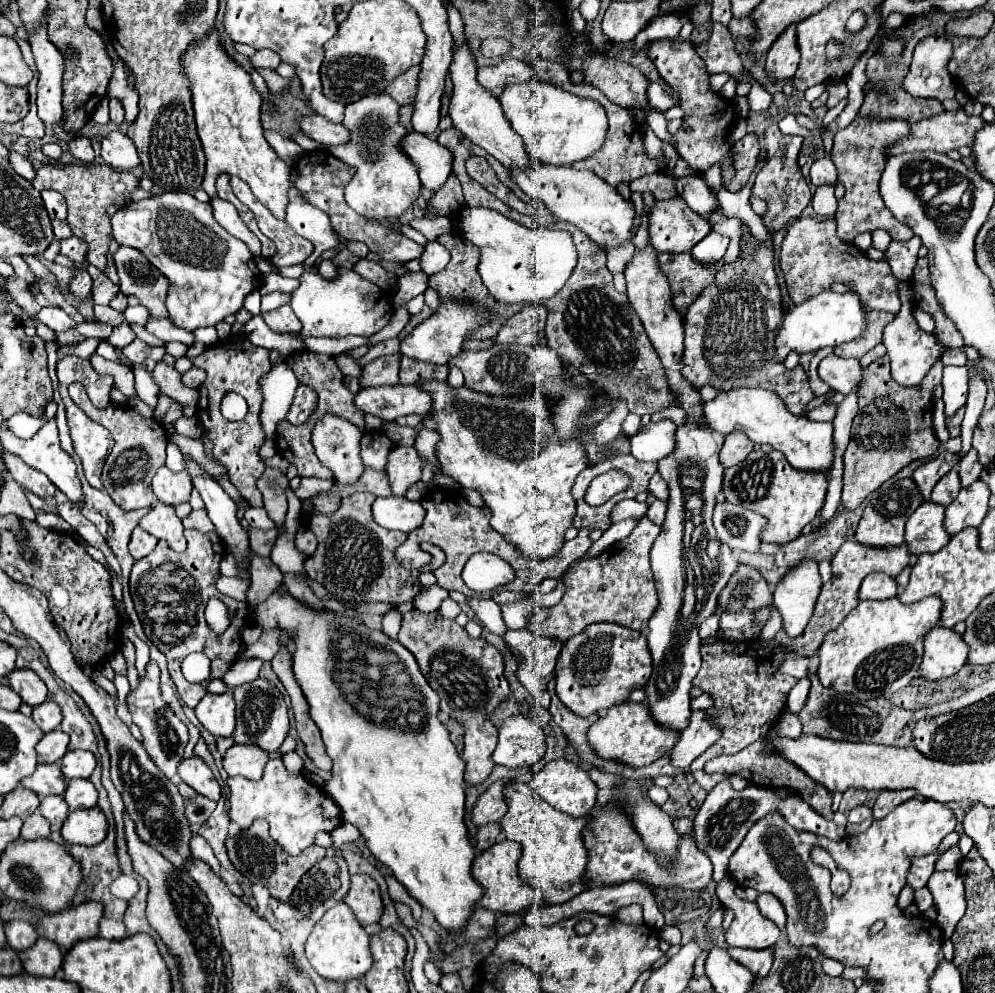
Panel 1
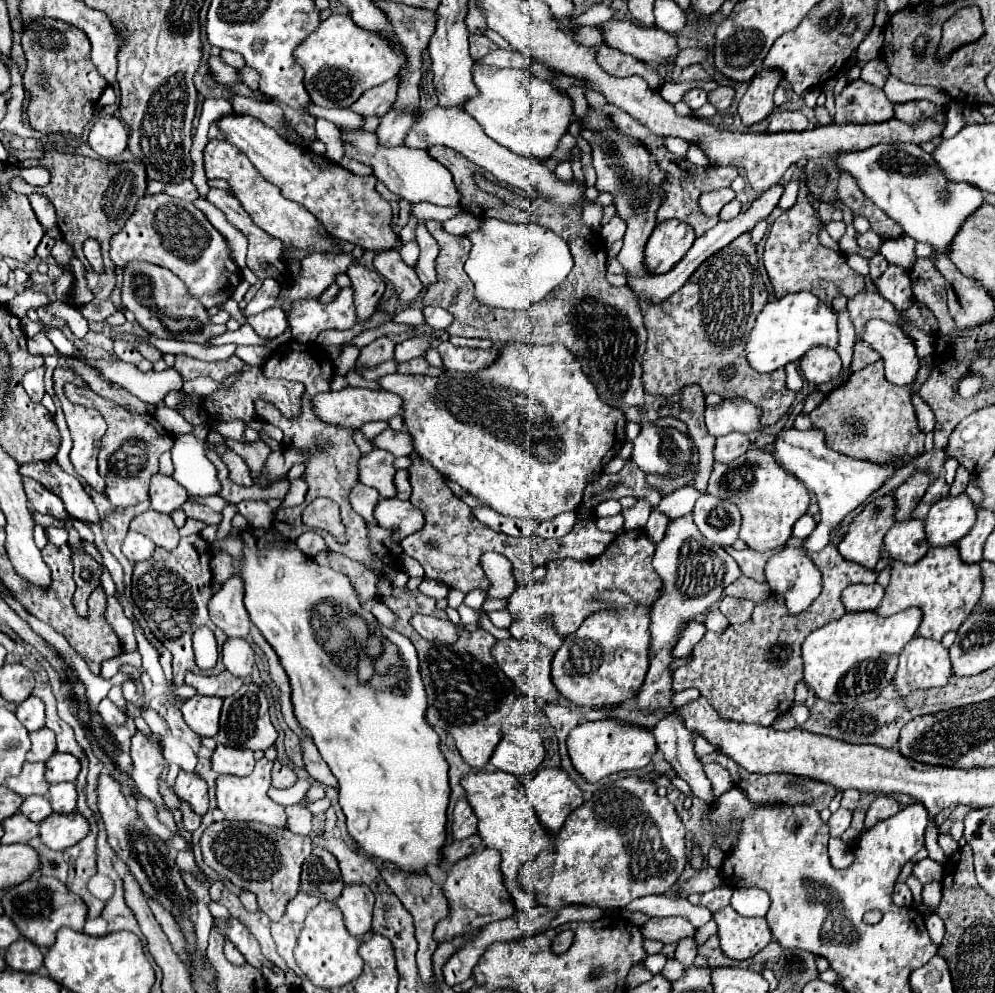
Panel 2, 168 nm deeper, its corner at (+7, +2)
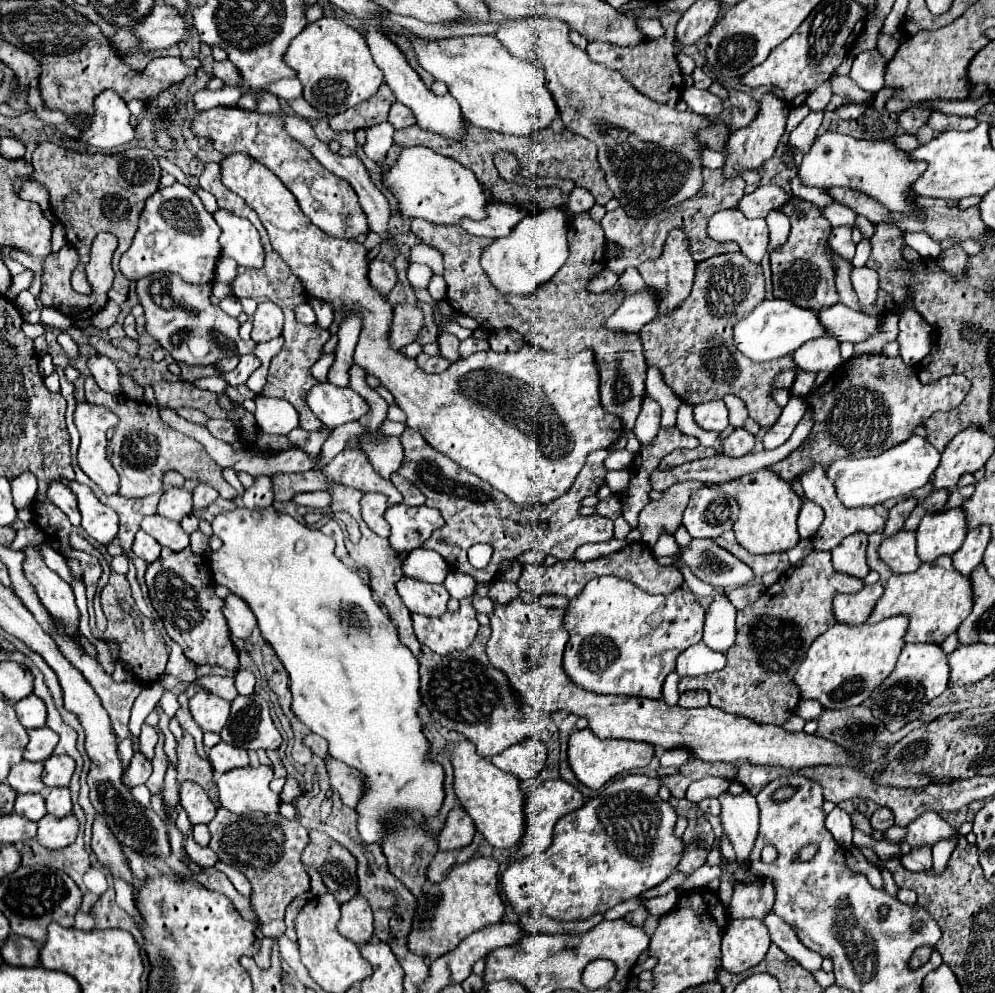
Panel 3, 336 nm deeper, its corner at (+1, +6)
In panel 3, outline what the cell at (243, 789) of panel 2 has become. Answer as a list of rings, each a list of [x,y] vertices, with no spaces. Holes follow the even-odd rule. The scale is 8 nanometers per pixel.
[[[261,764],[257,768],[245,766],[229,770],[217,780],[219,802],[223,808],[235,814],[249,812],[277,814],[281,800],[275,792],[271,792],[269,788],[271,780],[273,768],[267,764]]]

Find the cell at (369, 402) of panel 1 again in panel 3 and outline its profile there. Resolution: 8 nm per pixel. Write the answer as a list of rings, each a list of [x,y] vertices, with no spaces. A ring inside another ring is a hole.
[[[321,382],[319,386],[313,386],[307,394],[307,404],[311,412],[331,430],[359,420],[363,414],[369,412],[365,398],[361,398],[347,386],[333,386],[331,382]]]

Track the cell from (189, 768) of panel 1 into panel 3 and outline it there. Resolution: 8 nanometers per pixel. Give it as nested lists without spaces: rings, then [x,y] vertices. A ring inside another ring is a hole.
[[[183,782],[179,798],[191,824],[207,824],[215,818],[215,804],[209,800],[207,792],[197,782]]]

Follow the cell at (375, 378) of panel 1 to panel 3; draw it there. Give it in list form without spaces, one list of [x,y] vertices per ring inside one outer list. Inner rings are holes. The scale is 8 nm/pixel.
[[[401,304],[393,310],[393,322],[389,328],[389,344],[391,348],[399,350],[405,344],[411,344],[417,338],[417,332],[421,328],[423,312],[415,306]]]

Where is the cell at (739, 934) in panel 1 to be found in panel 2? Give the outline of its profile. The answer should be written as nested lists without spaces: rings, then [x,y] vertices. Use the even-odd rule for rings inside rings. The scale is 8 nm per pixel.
[[[731,906],[713,912],[713,920],[719,926],[721,950],[727,958],[753,958],[773,940],[765,918],[743,918]]]

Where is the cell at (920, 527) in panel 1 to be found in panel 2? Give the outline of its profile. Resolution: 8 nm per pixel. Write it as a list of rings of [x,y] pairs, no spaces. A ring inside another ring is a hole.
[[[905,520],[891,526],[883,540],[885,550],[893,560],[915,564],[927,554],[927,540],[923,536],[923,520]]]

